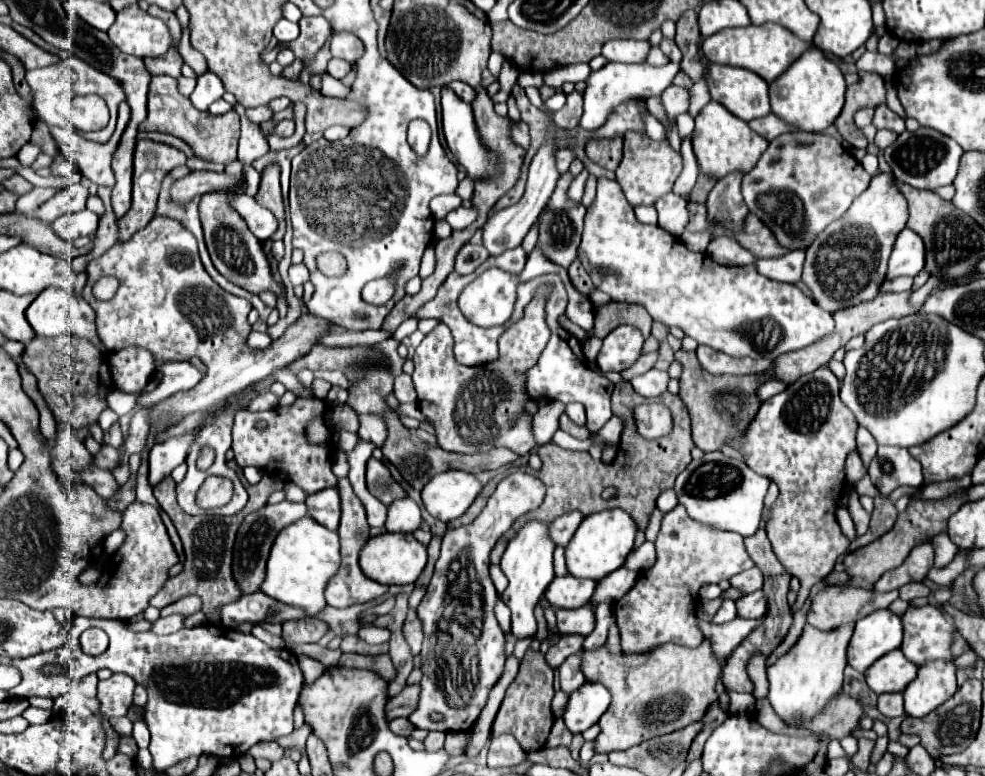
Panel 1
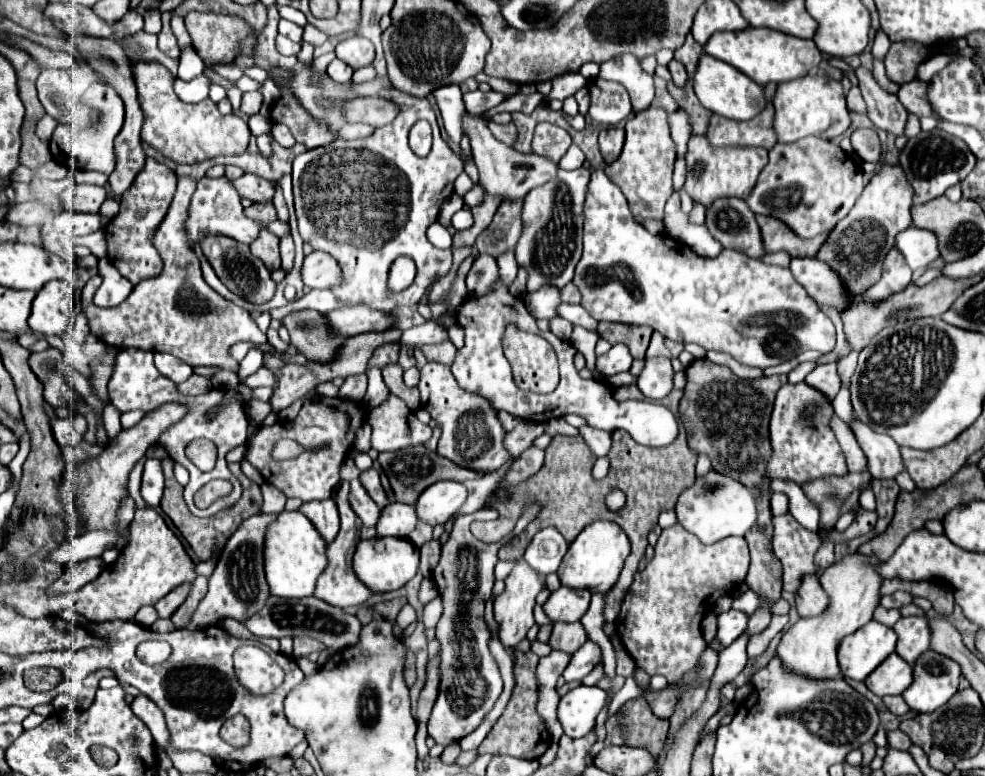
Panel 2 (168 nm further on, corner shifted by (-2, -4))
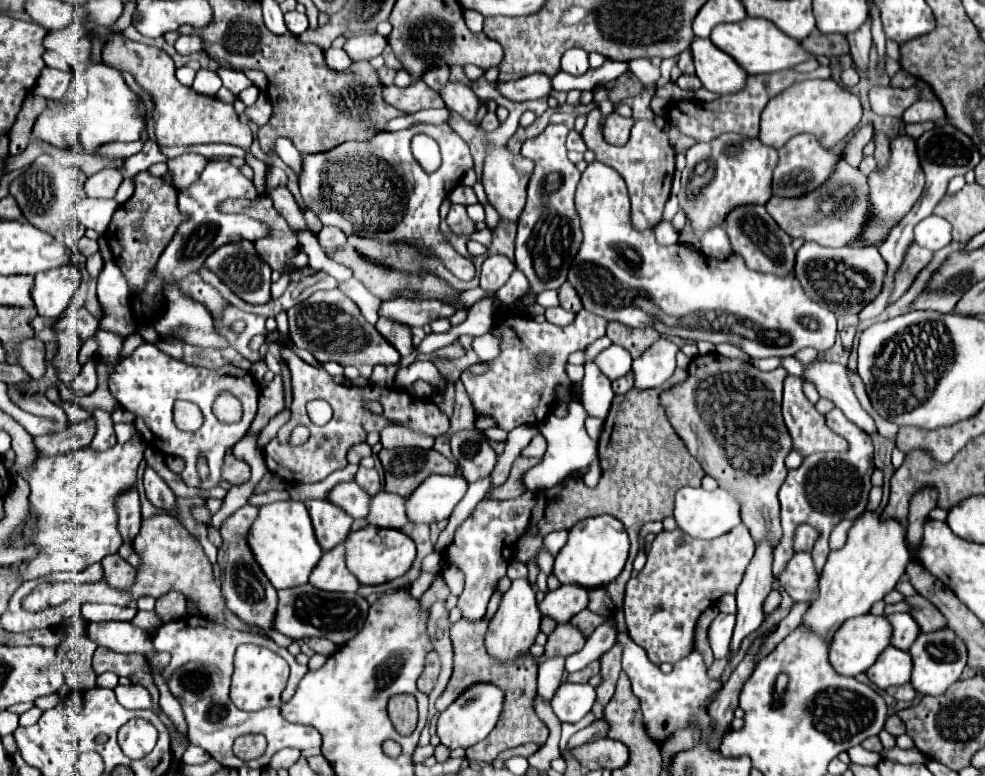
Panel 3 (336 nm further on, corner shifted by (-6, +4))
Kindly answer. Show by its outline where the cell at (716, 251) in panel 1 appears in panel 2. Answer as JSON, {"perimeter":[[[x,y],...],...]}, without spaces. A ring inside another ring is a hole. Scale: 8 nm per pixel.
{"perimeter":[[[779,251],[779,253],[771,253],[771,255],[763,255],[763,257],[759,257],[759,261],[769,263],[769,265],[779,265],[779,267],[789,267],[791,257],[785,251]]]}

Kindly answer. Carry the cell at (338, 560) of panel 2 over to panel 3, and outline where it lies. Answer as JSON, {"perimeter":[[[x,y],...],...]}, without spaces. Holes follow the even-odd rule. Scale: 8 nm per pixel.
{"perimeter":[[[343,543],[323,553],[317,567],[311,571],[309,583],[317,589],[337,591],[337,593],[355,593],[359,589],[359,581],[345,567]]]}

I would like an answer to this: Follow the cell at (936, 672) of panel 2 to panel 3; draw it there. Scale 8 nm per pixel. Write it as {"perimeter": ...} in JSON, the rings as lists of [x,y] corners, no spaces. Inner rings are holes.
{"perimeter":[[[949,627],[931,631],[931,633],[921,633],[913,641],[913,647],[909,649],[909,653],[913,657],[911,685],[915,687],[915,691],[923,695],[943,695],[949,689],[949,685],[959,681],[967,663],[967,647],[963,639],[957,637],[955,631]]]}

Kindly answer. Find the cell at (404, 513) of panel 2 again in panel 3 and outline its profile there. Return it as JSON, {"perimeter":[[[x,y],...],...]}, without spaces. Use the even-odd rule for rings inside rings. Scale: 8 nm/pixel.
{"perimeter":[[[379,491],[377,495],[371,497],[369,515],[365,519],[369,525],[375,525],[375,527],[401,529],[407,523],[405,499],[395,495],[395,493]]]}

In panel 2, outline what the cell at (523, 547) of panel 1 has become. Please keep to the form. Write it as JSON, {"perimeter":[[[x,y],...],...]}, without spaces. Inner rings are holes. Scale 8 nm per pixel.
{"perimeter":[[[523,557],[515,561],[513,571],[505,579],[505,593],[495,599],[495,621],[499,623],[499,639],[507,647],[515,647],[527,631],[535,625],[533,619],[533,607],[535,607],[535,597],[539,591],[545,589],[545,575],[541,575],[537,569],[533,569]]]}

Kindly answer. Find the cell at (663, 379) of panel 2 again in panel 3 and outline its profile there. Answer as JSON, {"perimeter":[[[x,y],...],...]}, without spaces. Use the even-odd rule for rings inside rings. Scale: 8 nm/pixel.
{"perimeter":[[[659,337],[641,357],[633,359],[631,371],[637,389],[661,387],[675,371],[675,355],[679,347],[667,337]]]}

